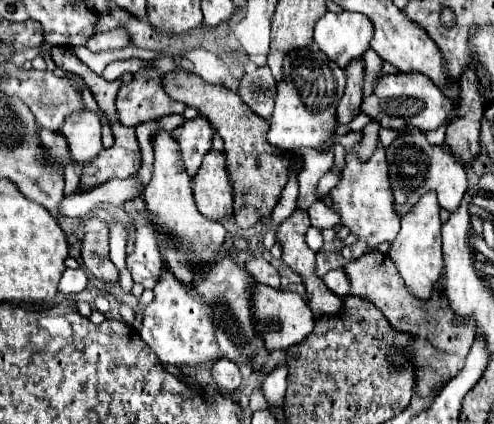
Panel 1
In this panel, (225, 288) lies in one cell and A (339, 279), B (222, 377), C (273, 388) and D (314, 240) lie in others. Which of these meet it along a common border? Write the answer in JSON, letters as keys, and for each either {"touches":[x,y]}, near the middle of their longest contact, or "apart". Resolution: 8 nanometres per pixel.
{"A":"apart","B":{"touches":[228,360]},"C":{"touches":[275,367]},"D":"apart"}

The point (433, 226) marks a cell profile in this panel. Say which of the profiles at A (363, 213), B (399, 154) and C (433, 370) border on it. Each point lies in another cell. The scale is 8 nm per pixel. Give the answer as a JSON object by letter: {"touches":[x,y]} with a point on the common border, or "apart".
{"A":{"touches":[398,230]},"B":{"touches":[419,199]},"C":{"touches":[405,285]}}

